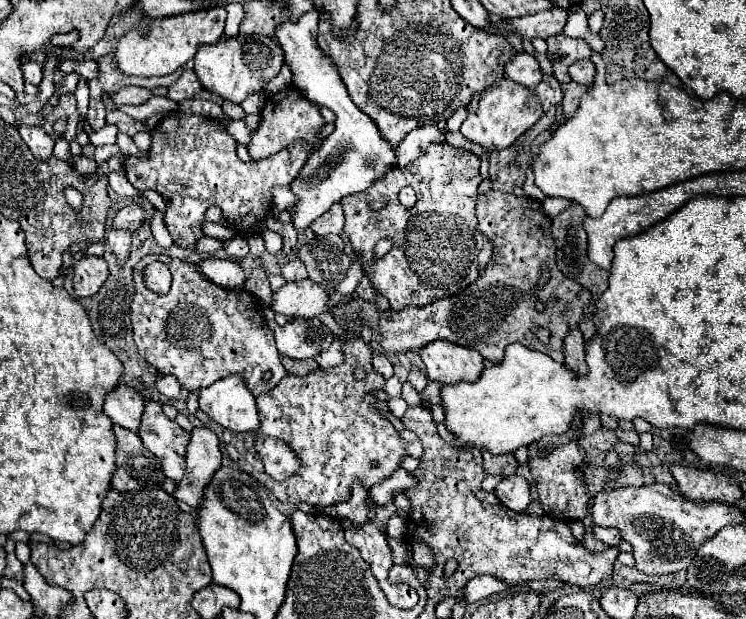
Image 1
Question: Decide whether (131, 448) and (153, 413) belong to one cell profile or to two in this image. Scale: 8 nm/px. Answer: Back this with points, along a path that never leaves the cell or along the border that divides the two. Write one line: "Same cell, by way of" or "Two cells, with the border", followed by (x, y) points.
Two cells, with the border (138, 432), (143, 446), (160, 461), (162, 473), (166, 477)

